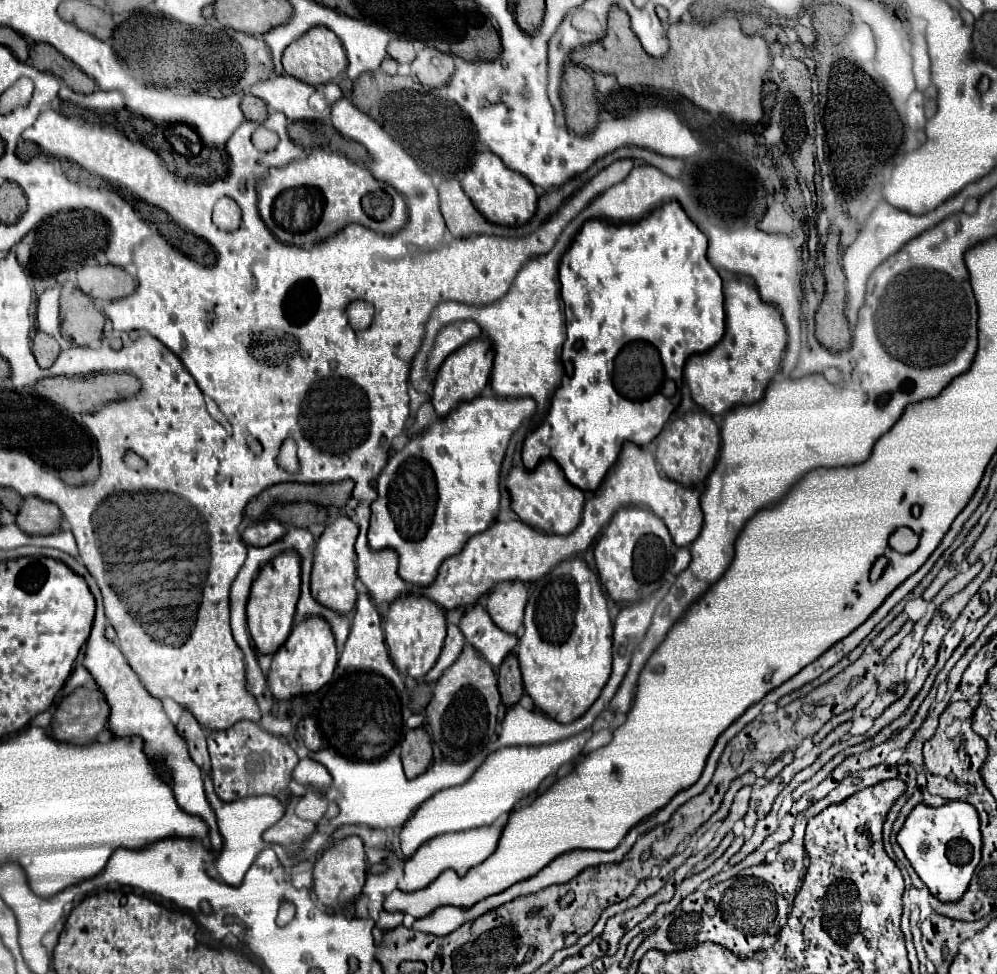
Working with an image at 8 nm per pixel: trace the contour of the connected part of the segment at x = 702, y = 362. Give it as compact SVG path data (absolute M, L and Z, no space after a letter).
M733 279L723 293L727 313L727 331L723 339L713 349L691 355L685 363L685 381L693 401L711 415L723 415L735 405L759 401L767 383L779 371L781 355L787 345L787 331L779 311L771 303L763 303L755 285Z

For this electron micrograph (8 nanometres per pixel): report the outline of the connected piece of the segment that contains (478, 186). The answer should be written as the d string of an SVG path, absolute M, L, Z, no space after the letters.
M479 151L473 159L473 165L461 177L463 191L475 203L475 207L491 221L499 225L523 225L527 223L537 207L537 193L533 183L521 173L509 169L495 153Z

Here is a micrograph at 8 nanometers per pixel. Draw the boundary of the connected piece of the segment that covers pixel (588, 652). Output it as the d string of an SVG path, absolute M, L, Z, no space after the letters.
M583 557L561 561L531 585L523 627L517 659L527 695L559 723L575 721L595 703L611 675L613 625L601 583Z

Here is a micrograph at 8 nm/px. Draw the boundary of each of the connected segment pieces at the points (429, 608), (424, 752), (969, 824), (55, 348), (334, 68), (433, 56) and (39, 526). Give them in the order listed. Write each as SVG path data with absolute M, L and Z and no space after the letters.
M425 595L397 597L389 605L387 621L383 621L383 633L395 667L415 679L423 677L435 665L441 653L445 639L445 611Z
M423 727L407 731L401 747L401 759L409 779L421 775L433 761L433 741Z
M947 801L941 807L919 803L907 815L901 831L897 833L897 843L905 851L905 857L909 859L921 881L929 887L931 895L943 901L957 901L967 889L981 859L981 831L977 809L965 801Z
M35 333L35 337L33 337L33 355L35 355L35 359L41 367L49 367L57 359L59 351L61 351L61 347L59 347L55 337L51 337L47 333Z
M317 25L317 27L311 27L305 35L301 35L297 41L293 41L285 49L283 67L289 75L299 77L305 83L319 85L319 83L333 81L341 71L345 71L347 57L345 57L345 51L343 51L343 45L341 45L339 37L331 29L327 29L323 25Z
M425 47L417 53L417 59L411 63L411 73L427 87L441 87L453 75L453 59L447 53L441 53L435 47Z
M25 497L17 513L17 525L29 535L55 533L61 527L61 511L55 507L55 503L39 497Z

